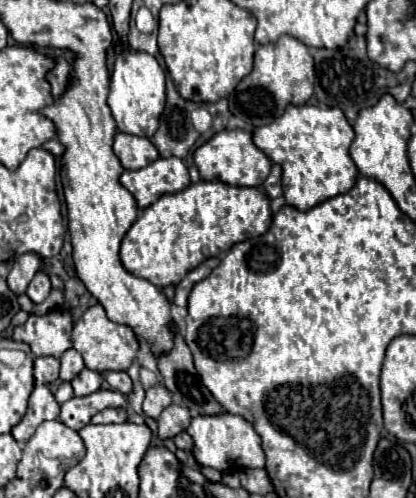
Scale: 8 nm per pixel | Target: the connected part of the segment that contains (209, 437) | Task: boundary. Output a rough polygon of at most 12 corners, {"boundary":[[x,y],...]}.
{"boundary":[[240,415],[194,417],[200,465],[264,469],[254,427]]}

